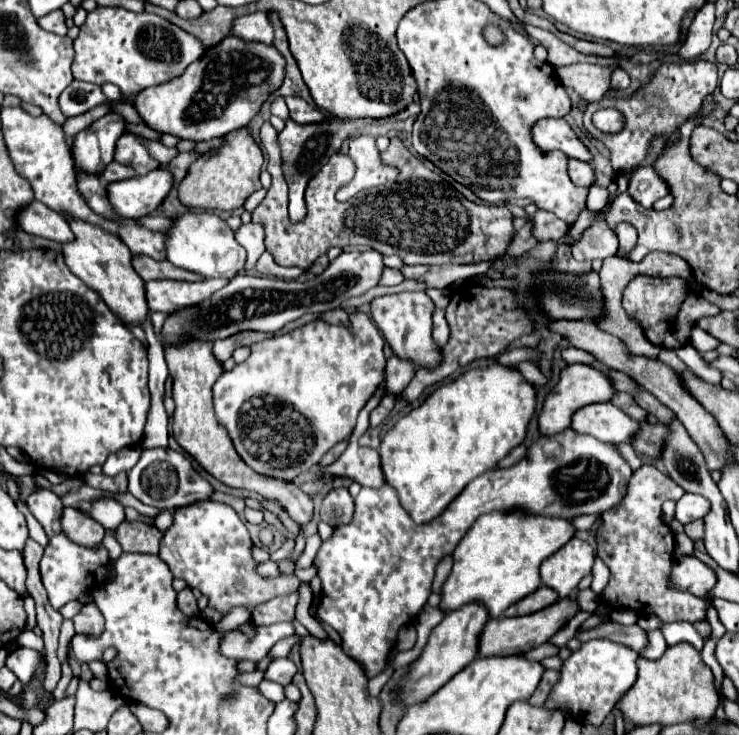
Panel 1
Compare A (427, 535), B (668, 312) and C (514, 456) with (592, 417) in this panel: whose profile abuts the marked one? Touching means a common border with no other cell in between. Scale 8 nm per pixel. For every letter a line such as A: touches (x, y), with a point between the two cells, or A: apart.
A: touches (592, 435)
B: apart
C: apart

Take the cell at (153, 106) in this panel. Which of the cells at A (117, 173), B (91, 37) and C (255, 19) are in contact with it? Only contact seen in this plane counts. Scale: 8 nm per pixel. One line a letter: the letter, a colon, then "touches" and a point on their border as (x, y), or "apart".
A: apart
B: touches (172, 78)
C: touches (250, 41)

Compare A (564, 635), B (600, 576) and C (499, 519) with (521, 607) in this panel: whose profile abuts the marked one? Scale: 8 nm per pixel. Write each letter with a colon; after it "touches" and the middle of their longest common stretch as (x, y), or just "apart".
A: apart
B: apart
C: touches (520, 599)

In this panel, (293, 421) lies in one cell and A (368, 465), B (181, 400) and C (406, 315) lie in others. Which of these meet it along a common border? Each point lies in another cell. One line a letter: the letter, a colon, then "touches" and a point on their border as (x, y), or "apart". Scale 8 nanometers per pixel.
A: touches (360, 411)
B: touches (232, 442)
C: touches (377, 327)

